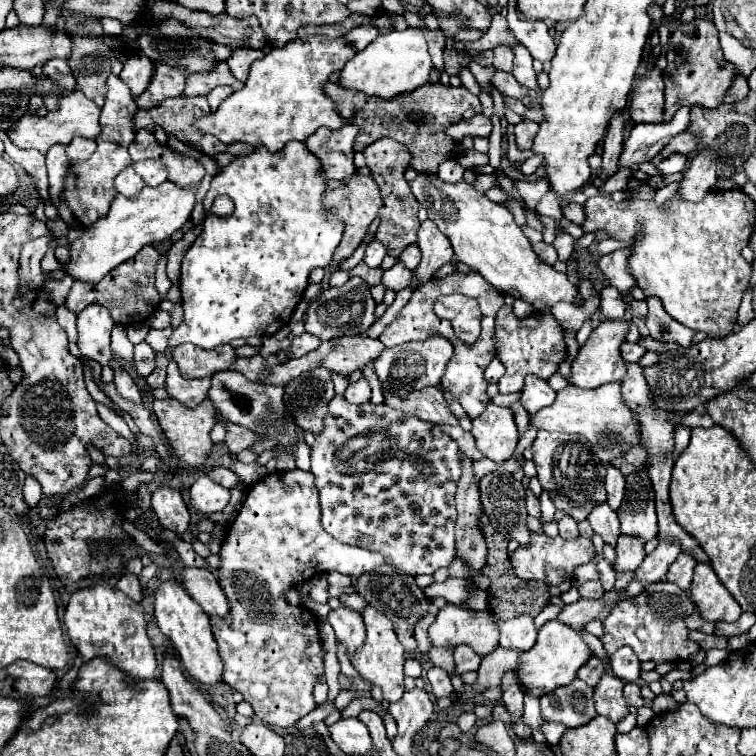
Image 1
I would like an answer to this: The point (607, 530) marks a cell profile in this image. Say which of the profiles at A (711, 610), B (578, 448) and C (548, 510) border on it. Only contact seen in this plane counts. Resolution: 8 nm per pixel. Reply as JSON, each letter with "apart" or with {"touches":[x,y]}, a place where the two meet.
{"A":"apart","B":{"touches":[593,507]},"C":"apart"}

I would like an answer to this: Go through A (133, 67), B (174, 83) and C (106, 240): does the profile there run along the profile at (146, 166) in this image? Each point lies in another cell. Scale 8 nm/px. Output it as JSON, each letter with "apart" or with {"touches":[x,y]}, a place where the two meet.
{"A":"apart","B":"apart","C":{"touches":[157,185]}}

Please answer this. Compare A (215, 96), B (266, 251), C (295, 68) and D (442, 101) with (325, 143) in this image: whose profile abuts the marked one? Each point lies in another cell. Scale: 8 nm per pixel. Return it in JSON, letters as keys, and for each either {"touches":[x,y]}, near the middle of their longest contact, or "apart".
{"A":"apart","B":{"touches":[317,160]},"C":{"touches":[326,127]},"D":{"touches":[357,135]}}

